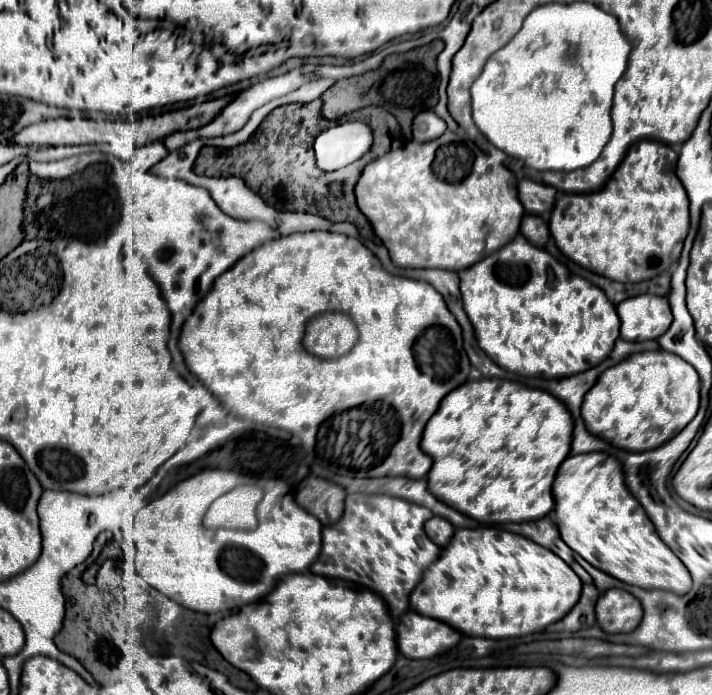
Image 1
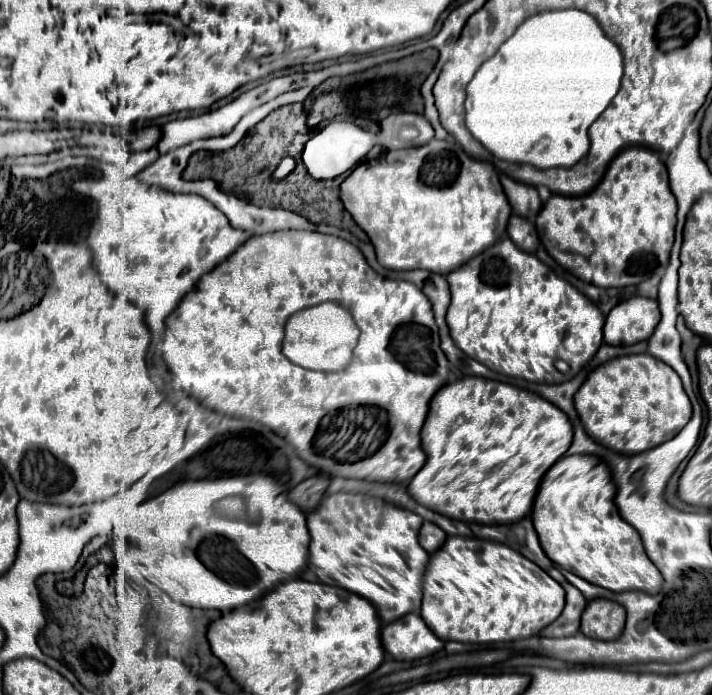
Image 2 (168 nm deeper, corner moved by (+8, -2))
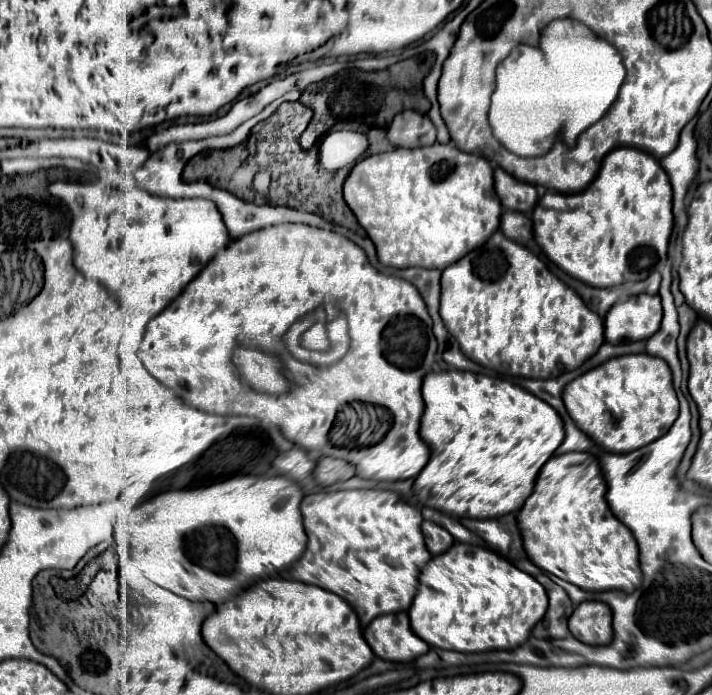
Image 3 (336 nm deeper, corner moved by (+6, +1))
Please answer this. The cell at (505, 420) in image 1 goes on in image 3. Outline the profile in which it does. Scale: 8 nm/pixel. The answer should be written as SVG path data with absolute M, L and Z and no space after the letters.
M472 371L428 373L422 379L422 399L424 399L424 413L422 413L422 419L420 419L420 431L418 433L420 433L422 441L430 447L430 459L428 459L426 467L414 479L414 493L422 499L422 503L426 507L434 507L436 511L442 511L442 513L452 515L452 517L472 517L472 519L492 519L492 517L502 517L506 513L512 513L514 509L520 511L520 507L524 505L524 501L528 499L528 495L534 489L534 481L536 481L538 471L552 457L552 453L558 449L558 445L564 441L564 427L562 427L560 415L546 401L538 399L536 395L530 395L522 387L512 385L508 381L502 381L502 379L496 379L496 377L482 375L482 373L472 373Z

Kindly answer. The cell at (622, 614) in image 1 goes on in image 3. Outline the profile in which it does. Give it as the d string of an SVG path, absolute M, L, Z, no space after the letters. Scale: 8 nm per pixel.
M584 601L568 619L570 633L586 645L608 645L612 641L612 613L606 603Z

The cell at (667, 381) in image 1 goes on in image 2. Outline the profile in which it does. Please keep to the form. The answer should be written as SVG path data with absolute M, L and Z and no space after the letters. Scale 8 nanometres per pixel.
M650 354L614 358L598 366L574 396L586 434L620 454L640 454L674 438L692 418L692 404L680 376Z

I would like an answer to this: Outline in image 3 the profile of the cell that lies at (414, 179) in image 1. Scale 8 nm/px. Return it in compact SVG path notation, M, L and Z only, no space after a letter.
M434 143L418 149L392 149L358 161L344 183L344 199L358 223L366 229L376 245L378 259L392 267L428 267L442 269L462 259L462 255L482 247L498 231L502 205L494 195L492 167L482 155L464 153L452 145Z

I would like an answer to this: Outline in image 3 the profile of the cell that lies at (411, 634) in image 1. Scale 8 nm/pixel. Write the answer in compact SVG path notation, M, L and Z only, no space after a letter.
M406 613L380 615L364 629L364 639L376 657L392 663L414 661L430 649L410 631Z

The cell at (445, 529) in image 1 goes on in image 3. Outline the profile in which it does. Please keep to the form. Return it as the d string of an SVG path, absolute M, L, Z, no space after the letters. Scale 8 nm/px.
M424 521L422 523L422 533L424 533L426 547L428 547L428 551L432 555L440 555L442 551L446 551L454 543L454 537L446 529L438 527L432 521Z

